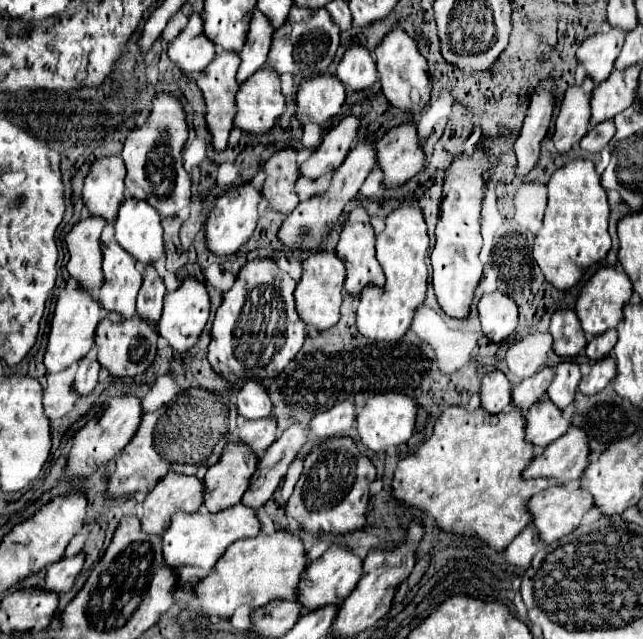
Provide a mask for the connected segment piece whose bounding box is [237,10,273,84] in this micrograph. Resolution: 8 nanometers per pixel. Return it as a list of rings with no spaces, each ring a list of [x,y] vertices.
[[[255,10],[249,26],[249,38],[245,42],[245,50],[239,52],[239,58],[241,58],[241,66],[237,72],[239,84],[243,84],[249,76],[253,76],[257,70],[261,70],[267,64],[271,38],[273,38],[271,24],[263,14],[259,14],[259,10]]]

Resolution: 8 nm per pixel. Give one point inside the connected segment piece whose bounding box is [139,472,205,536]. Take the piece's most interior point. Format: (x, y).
(175, 492)

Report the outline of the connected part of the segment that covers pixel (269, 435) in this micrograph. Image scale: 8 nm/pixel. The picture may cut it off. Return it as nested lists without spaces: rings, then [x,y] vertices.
[[[261,418],[261,420],[247,420],[243,426],[239,426],[237,442],[249,446],[257,458],[263,456],[263,452],[273,444],[277,438],[277,422],[275,418]]]

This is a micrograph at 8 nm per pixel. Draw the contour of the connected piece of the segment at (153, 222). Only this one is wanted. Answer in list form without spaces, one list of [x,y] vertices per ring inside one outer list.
[[[127,198],[119,208],[113,228],[117,242],[137,260],[139,266],[155,264],[161,256],[165,256],[159,214],[147,202]]]

